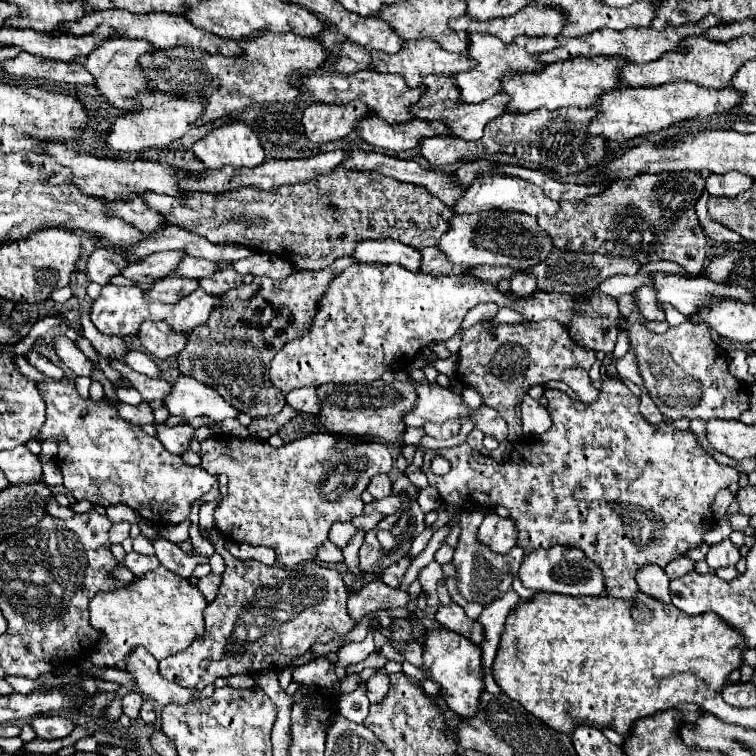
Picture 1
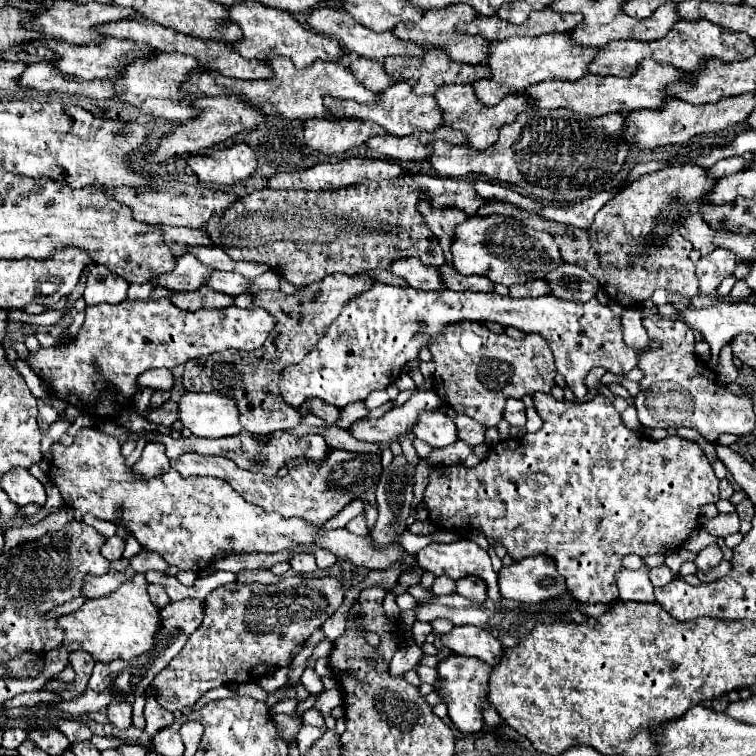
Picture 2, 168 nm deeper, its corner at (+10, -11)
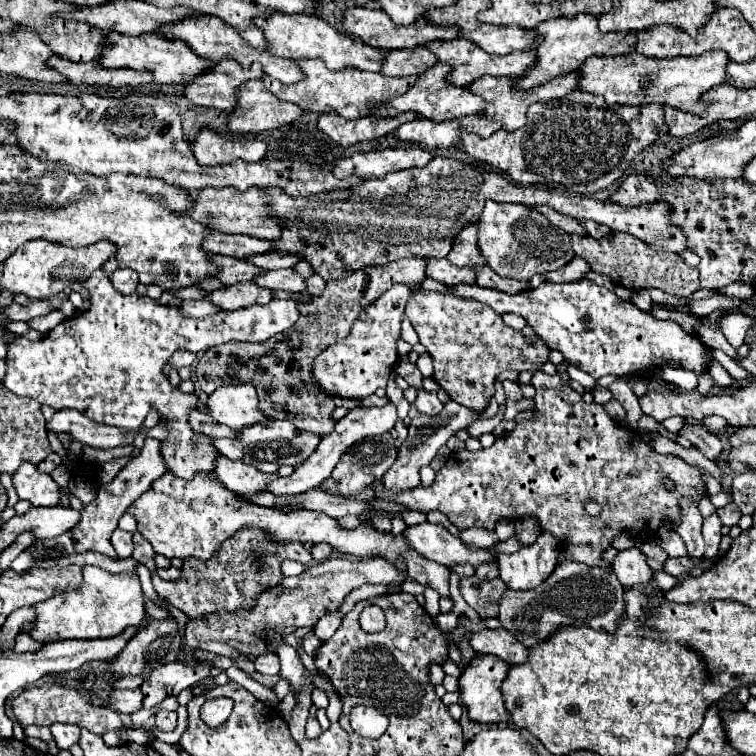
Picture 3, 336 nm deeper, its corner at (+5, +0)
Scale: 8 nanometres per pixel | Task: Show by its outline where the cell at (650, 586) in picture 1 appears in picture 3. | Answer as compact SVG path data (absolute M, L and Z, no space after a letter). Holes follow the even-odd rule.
M628 548L618 552L612 562L612 568L624 590L630 590L634 584L644 584L654 576L646 562L646 554L640 548Z

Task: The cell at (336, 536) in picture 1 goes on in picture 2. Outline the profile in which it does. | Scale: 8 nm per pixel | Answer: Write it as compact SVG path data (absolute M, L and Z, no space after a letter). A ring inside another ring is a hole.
M319 549L315 551L315 561L317 561L317 567L319 569L327 569L327 567L333 567L337 561L335 561L335 555L327 553L325 549Z

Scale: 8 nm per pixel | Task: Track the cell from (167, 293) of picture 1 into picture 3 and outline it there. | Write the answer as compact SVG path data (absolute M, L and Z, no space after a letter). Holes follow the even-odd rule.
M240 282L234 286L208 292L206 300L222 310L236 310L250 304L266 304L268 300L272 300L272 292L266 288L258 288L256 284L250 282Z

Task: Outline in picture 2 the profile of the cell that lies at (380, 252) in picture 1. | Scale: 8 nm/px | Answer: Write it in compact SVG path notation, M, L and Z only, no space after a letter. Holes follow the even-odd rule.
M399 259L391 265L391 273L403 277L413 289L421 291L443 291L447 289L441 283L441 275L437 275L437 267L423 265L419 259Z

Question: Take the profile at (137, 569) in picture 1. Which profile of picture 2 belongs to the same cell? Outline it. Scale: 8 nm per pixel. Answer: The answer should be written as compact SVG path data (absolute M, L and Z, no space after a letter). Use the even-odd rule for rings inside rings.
M131 567L125 573L117 573L115 569L111 569L101 577L85 575L85 591L81 591L81 595L87 597L87 599L95 599L95 597L99 599L99 597L115 591L125 579L131 579L131 577L133 577L133 569Z

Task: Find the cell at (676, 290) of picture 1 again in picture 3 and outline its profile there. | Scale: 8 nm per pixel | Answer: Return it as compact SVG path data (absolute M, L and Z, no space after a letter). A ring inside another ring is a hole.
M712 360L709 373L715 381L715 385L729 387L733 385L733 379L723 366L716 360Z

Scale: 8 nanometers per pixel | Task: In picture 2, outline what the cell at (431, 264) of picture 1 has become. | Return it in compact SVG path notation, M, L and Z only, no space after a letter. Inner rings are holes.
M447 265L439 267L439 273L451 291L479 291L479 293L495 291L495 285L481 275L461 275L453 271L453 267L447 267Z

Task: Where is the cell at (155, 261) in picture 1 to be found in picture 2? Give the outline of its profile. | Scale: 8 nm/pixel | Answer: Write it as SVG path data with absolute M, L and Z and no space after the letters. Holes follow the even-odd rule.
M187 253L179 257L175 269L169 275L161 275L161 279L155 281L155 285L169 287L171 291L195 291L197 287L207 285L205 279L209 279L213 271L213 267L205 267L195 255Z

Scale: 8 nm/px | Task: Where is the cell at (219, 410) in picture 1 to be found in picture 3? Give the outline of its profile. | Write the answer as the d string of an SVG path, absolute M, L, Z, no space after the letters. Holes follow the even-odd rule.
M228 384L208 394L208 416L232 430L266 422L258 412L258 396L250 384Z

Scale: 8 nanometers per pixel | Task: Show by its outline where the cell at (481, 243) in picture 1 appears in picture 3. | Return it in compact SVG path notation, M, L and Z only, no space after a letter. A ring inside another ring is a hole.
M488 200L478 220L478 248L488 266L514 280L530 280L534 274L558 270L574 258L570 234L550 224L540 212L524 204L500 204Z

